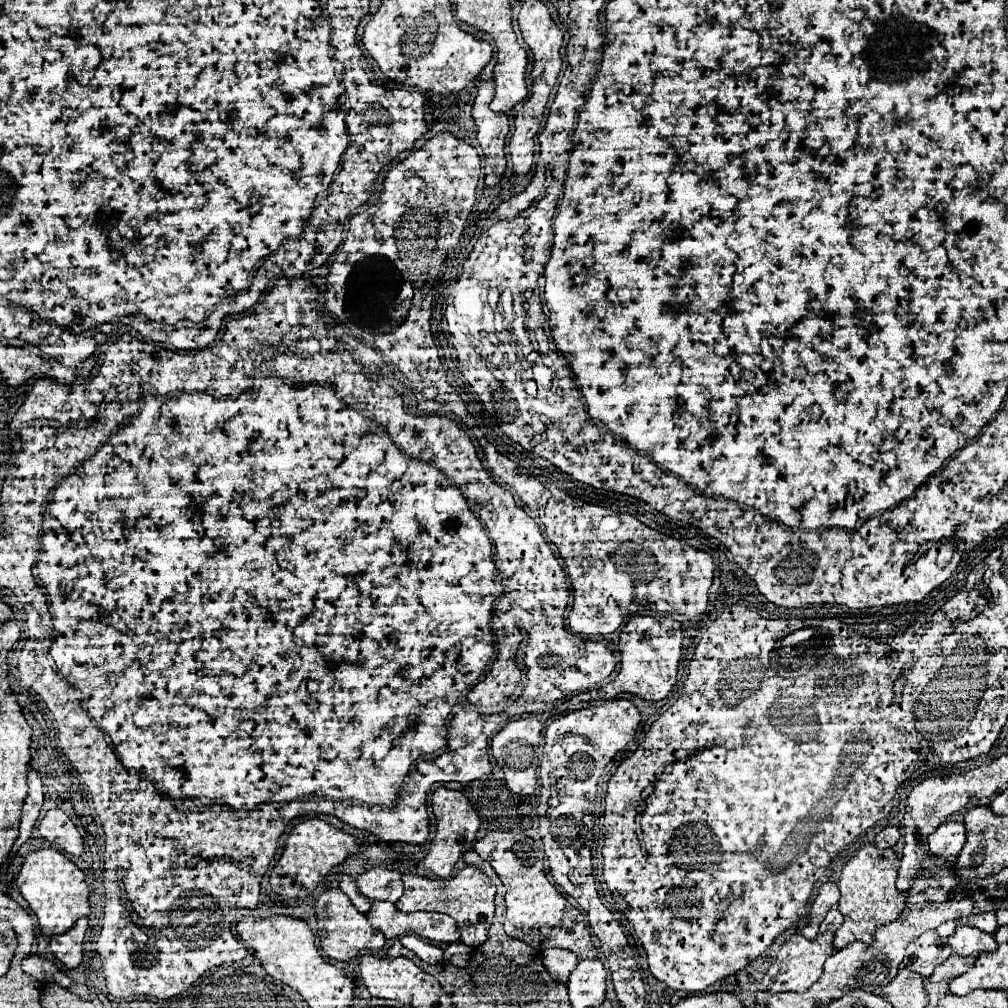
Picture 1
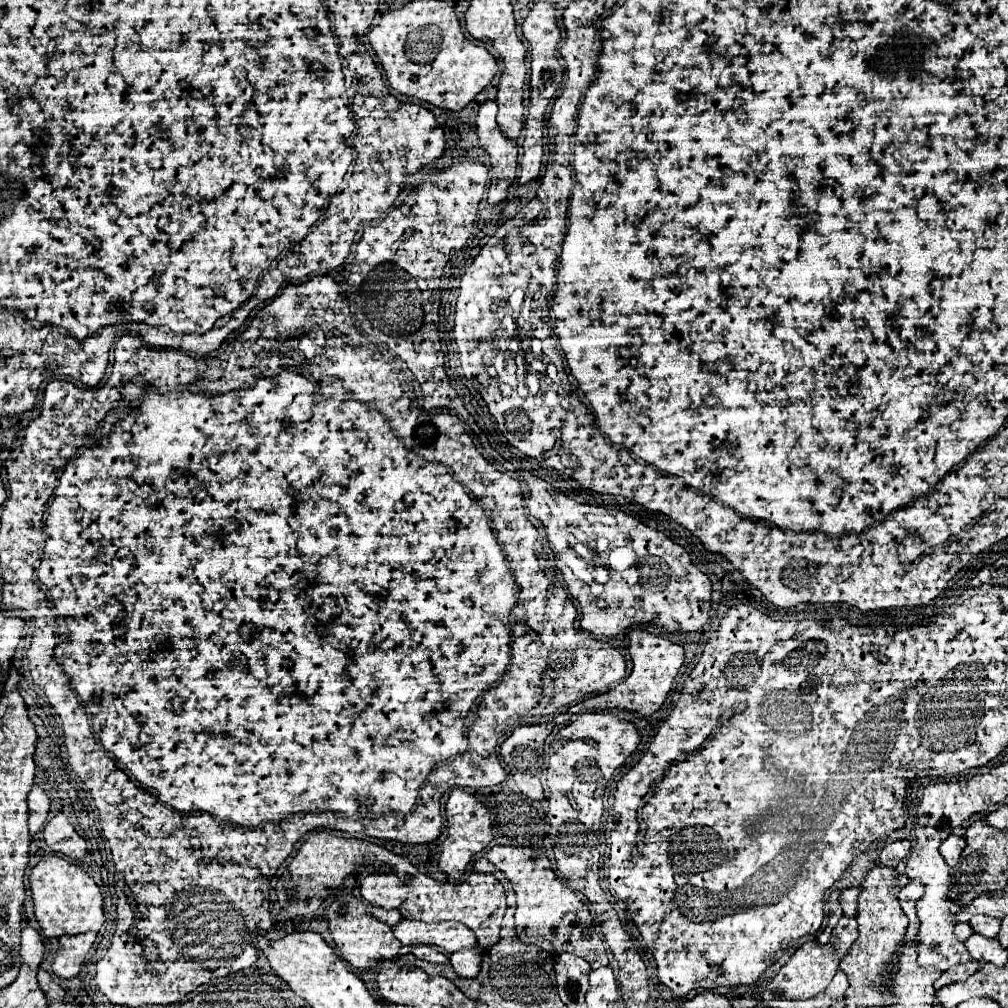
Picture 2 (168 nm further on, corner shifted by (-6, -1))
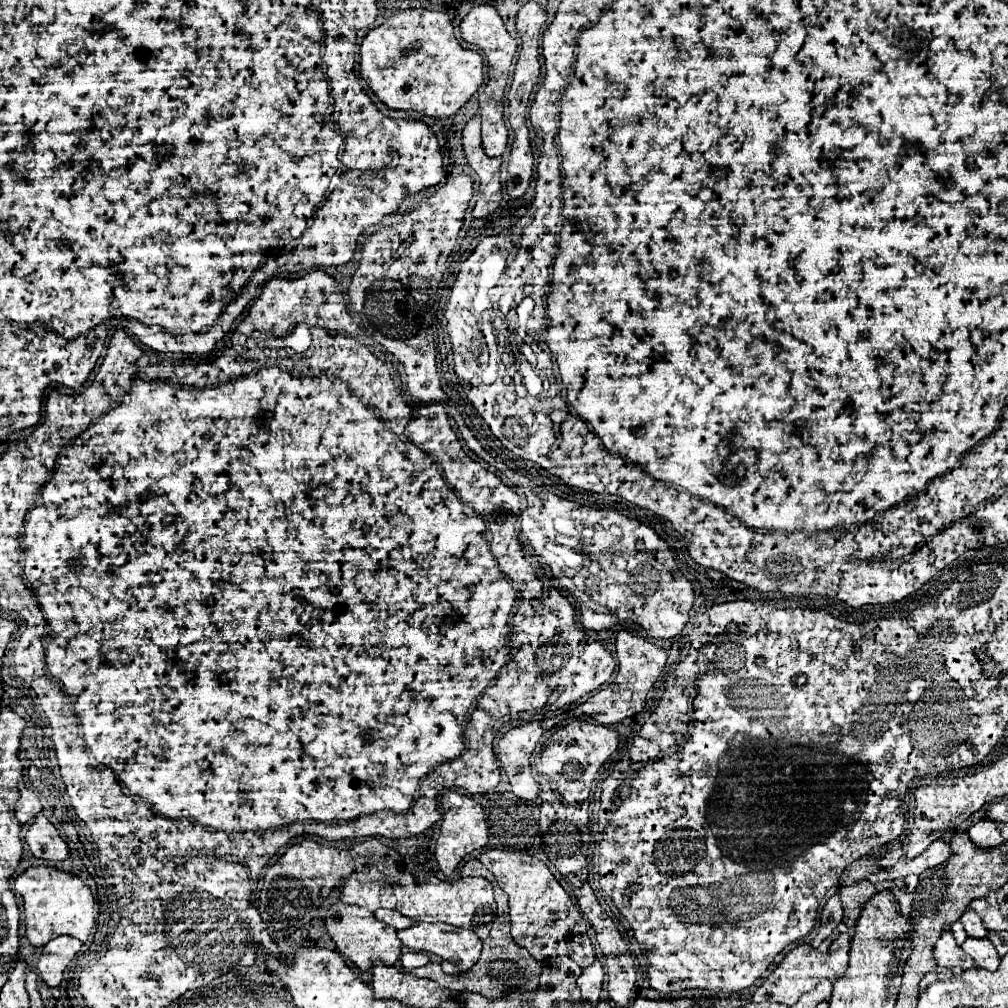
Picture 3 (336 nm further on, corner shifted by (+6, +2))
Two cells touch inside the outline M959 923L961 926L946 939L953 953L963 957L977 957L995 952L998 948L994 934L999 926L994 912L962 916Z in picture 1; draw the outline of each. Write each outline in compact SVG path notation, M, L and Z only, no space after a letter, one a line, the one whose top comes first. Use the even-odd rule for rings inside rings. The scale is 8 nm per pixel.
M992 911L983 912L983 914L970 914L969 916L962 916L959 919L960 925L971 926L986 932L988 934L995 934L999 928L996 914Z
M958 926L956 932L946 939L953 953L958 956L980 956L980 954L995 952L998 948L995 935L982 932L971 926Z

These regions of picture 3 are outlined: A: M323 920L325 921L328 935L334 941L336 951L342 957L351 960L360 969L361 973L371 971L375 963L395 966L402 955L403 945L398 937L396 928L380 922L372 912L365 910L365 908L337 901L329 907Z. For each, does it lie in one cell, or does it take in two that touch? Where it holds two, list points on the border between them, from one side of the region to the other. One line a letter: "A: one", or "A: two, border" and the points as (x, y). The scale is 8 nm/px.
A: one

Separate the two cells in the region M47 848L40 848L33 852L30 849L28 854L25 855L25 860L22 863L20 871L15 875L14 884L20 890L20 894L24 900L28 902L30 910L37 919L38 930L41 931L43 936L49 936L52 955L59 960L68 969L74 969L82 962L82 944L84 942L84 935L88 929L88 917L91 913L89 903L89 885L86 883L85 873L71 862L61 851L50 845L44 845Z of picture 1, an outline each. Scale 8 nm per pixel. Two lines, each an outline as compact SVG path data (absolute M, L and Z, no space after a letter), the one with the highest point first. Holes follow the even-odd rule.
M44 846L47 848L40 848L36 852L33 852L33 849L29 850L13 883L28 902L37 919L38 930L43 936L53 937L65 934L77 924L77 920L90 915L90 890L85 873L74 862L57 848Z
M87 918L77 920L77 924L70 928L65 934L51 937L52 955L68 969L74 969L82 962L82 944L84 935L88 929Z

